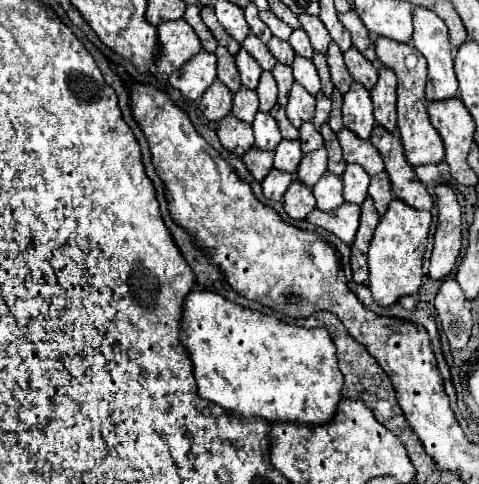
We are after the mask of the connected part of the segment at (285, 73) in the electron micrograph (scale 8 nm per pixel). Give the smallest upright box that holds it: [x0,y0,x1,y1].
[273,64,293,106]

